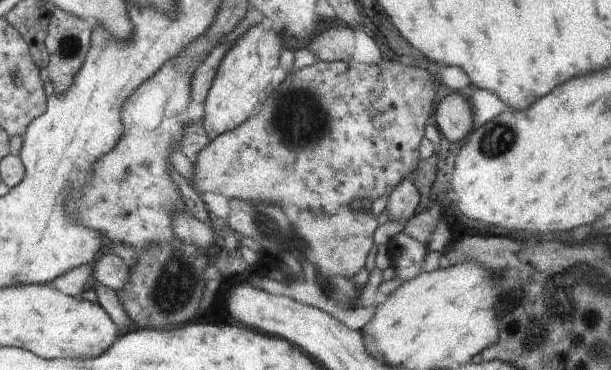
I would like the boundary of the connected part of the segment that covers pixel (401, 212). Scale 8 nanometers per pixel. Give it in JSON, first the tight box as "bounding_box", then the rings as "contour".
{"bounding_box":[385,178,420,221],"contour":[[[405,178],[404,182],[401,182],[401,185],[389,195],[385,206],[389,221],[409,220],[415,215],[415,210],[420,203],[420,195],[411,179]]]}

